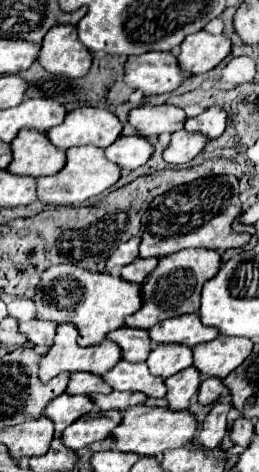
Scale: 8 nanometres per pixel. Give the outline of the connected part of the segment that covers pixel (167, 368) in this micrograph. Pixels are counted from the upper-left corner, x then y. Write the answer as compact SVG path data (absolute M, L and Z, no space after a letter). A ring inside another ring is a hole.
M160 343L152 349L146 363L152 375L168 379L170 375L192 365L192 347L182 347L180 343Z

